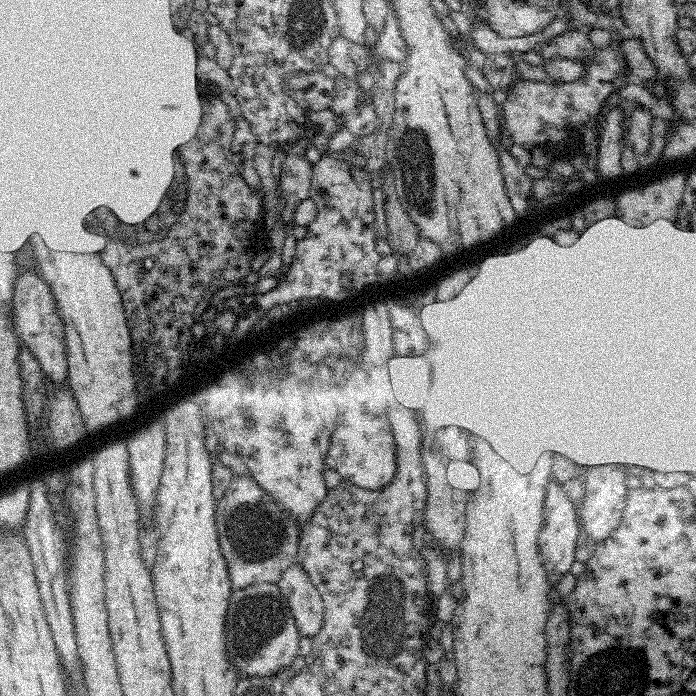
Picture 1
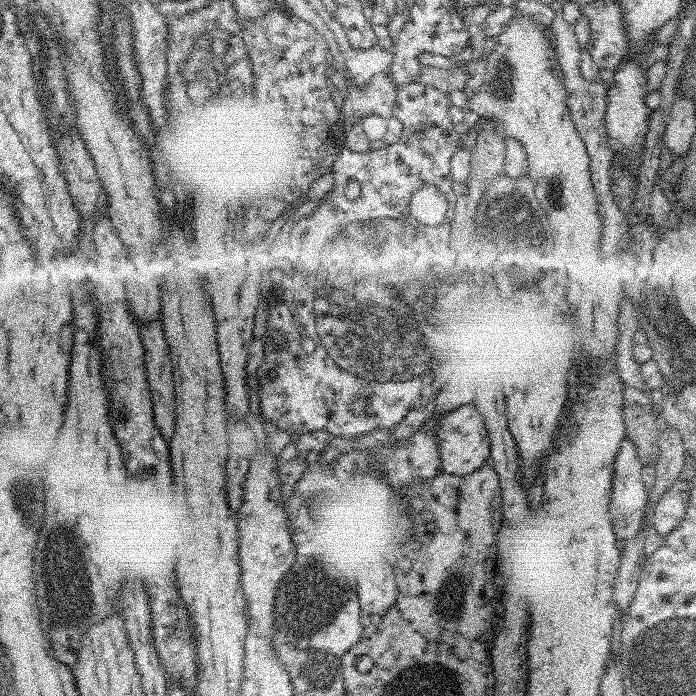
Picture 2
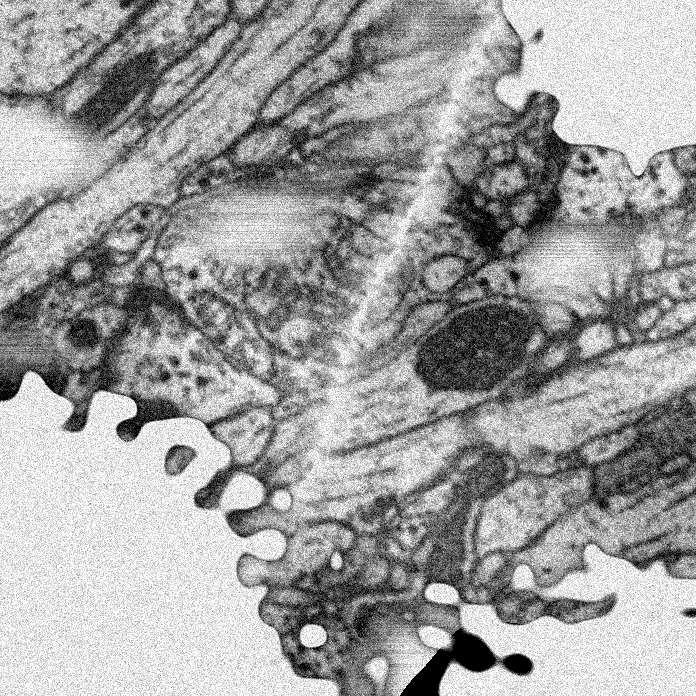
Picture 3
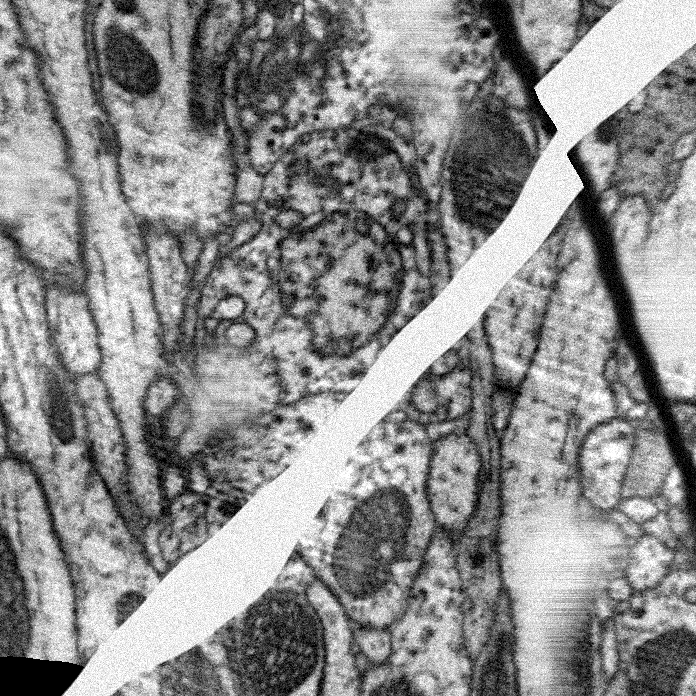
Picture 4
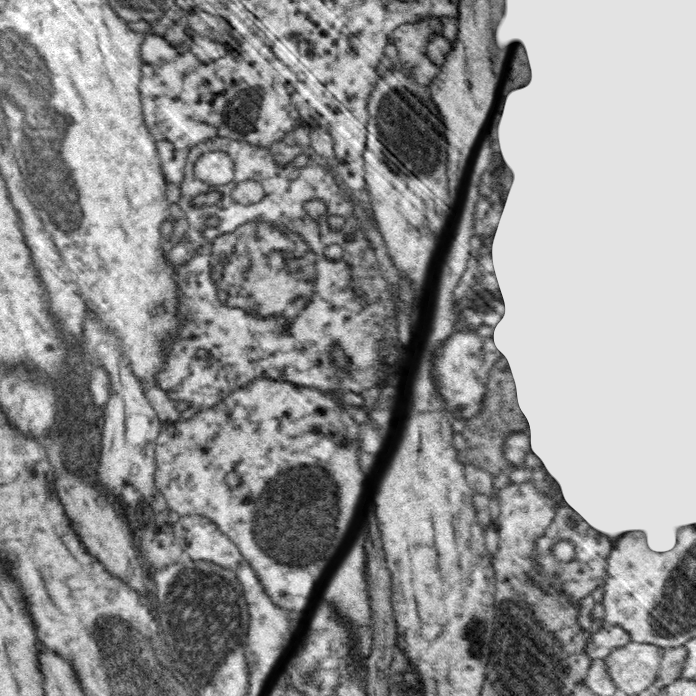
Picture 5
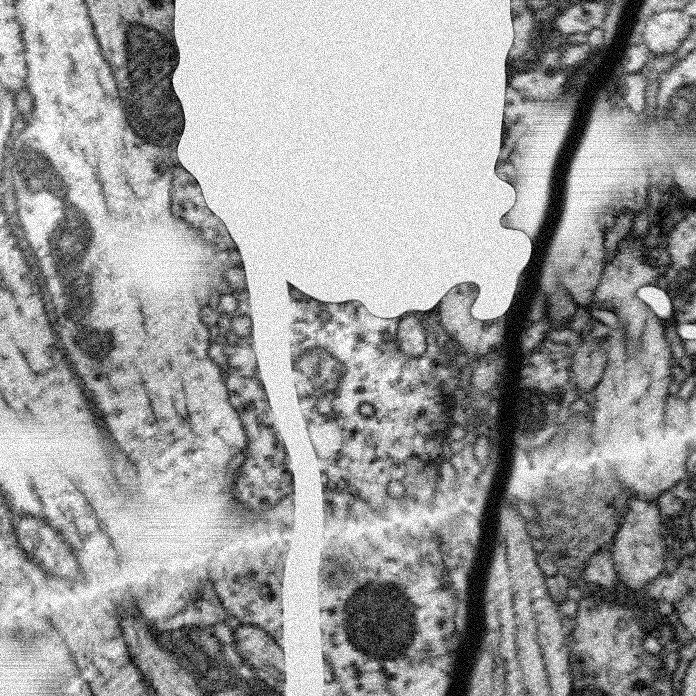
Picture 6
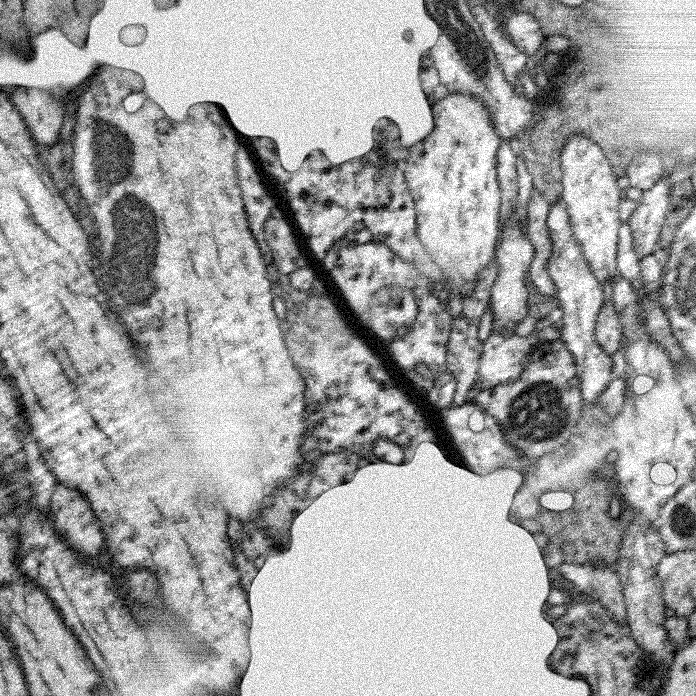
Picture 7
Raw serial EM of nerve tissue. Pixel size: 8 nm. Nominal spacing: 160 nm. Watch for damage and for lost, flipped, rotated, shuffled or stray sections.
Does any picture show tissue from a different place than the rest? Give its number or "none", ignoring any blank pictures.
none

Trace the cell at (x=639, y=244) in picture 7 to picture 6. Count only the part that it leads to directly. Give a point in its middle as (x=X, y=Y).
(x=632, y=195)

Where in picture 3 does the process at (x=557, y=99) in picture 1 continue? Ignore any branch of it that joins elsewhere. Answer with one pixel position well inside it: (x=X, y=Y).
(x=686, y=313)

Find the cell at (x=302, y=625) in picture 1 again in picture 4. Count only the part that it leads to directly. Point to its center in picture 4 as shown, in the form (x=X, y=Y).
(x=374, y=643)

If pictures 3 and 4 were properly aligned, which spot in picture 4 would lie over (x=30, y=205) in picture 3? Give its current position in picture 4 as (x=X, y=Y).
(x=95, y=484)

